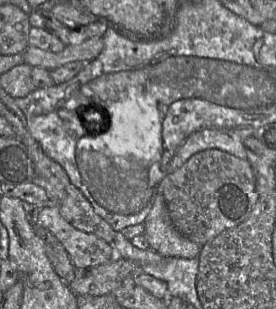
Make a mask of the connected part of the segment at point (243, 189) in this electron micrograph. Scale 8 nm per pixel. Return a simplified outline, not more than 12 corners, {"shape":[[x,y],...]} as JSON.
{"shape":[[192,156],[157,191],[199,246],[257,201],[249,161]]}

